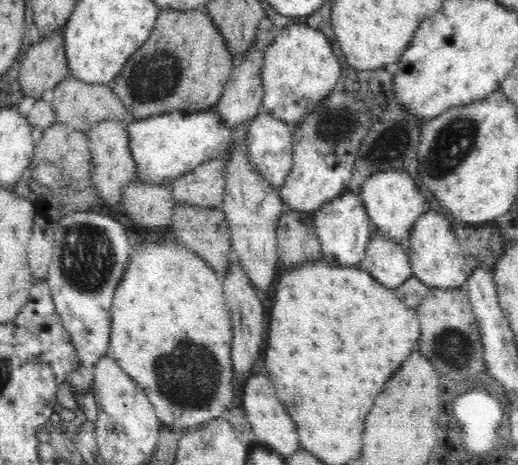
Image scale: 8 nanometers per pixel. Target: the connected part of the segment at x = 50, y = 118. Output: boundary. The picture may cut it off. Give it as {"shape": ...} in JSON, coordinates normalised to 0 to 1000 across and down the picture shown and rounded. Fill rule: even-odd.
{"shape":[[[44,206],[39,222],[33,224],[33,230],[39,234],[39,243],[50,252],[50,260],[62,269],[62,290],[69,308],[77,301],[79,286],[95,271],[116,265],[112,245],[104,241],[104,234],[89,209],[66,213],[62,209]]]}

